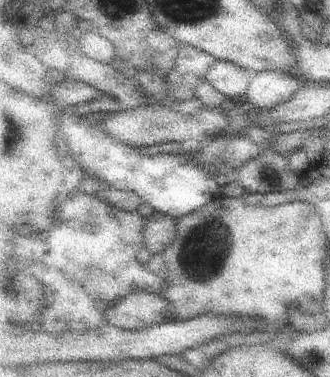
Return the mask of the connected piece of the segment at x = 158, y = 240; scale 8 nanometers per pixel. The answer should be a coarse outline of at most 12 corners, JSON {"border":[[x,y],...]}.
{"border":[[154,211],[144,231],[145,246],[163,253],[175,239],[176,220]]}

